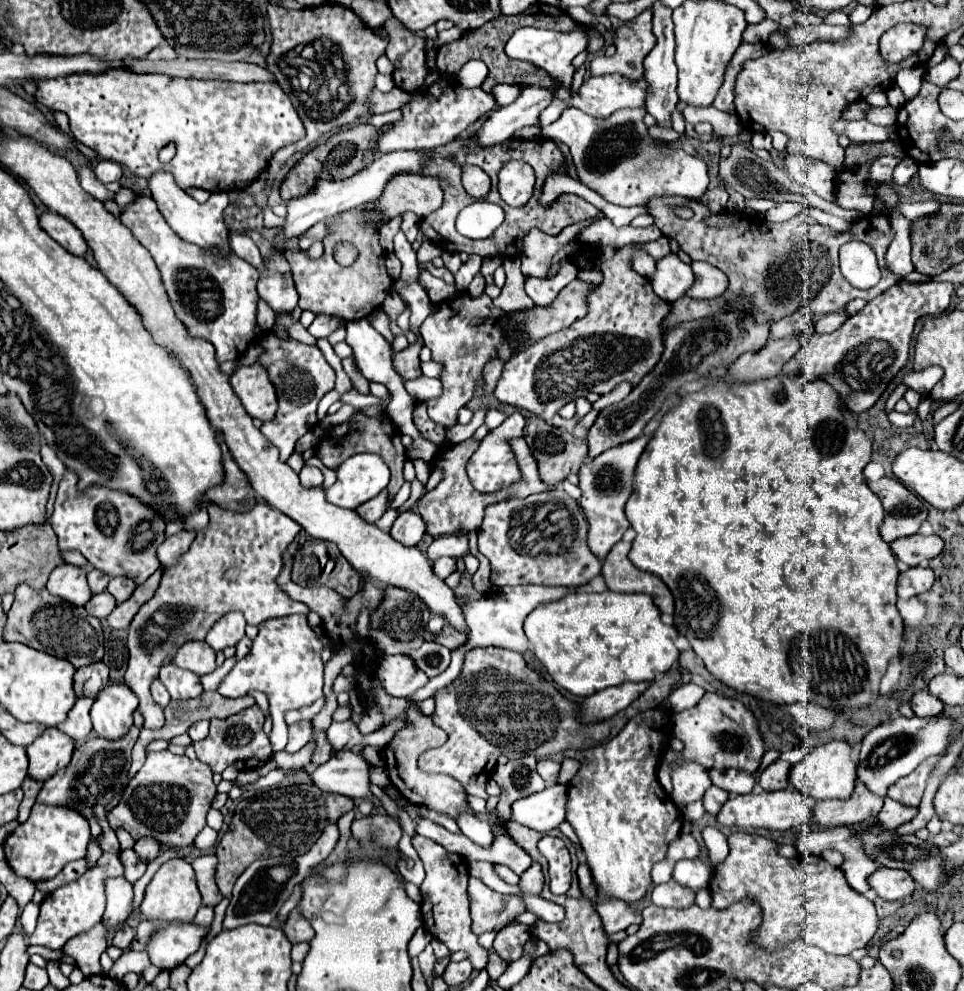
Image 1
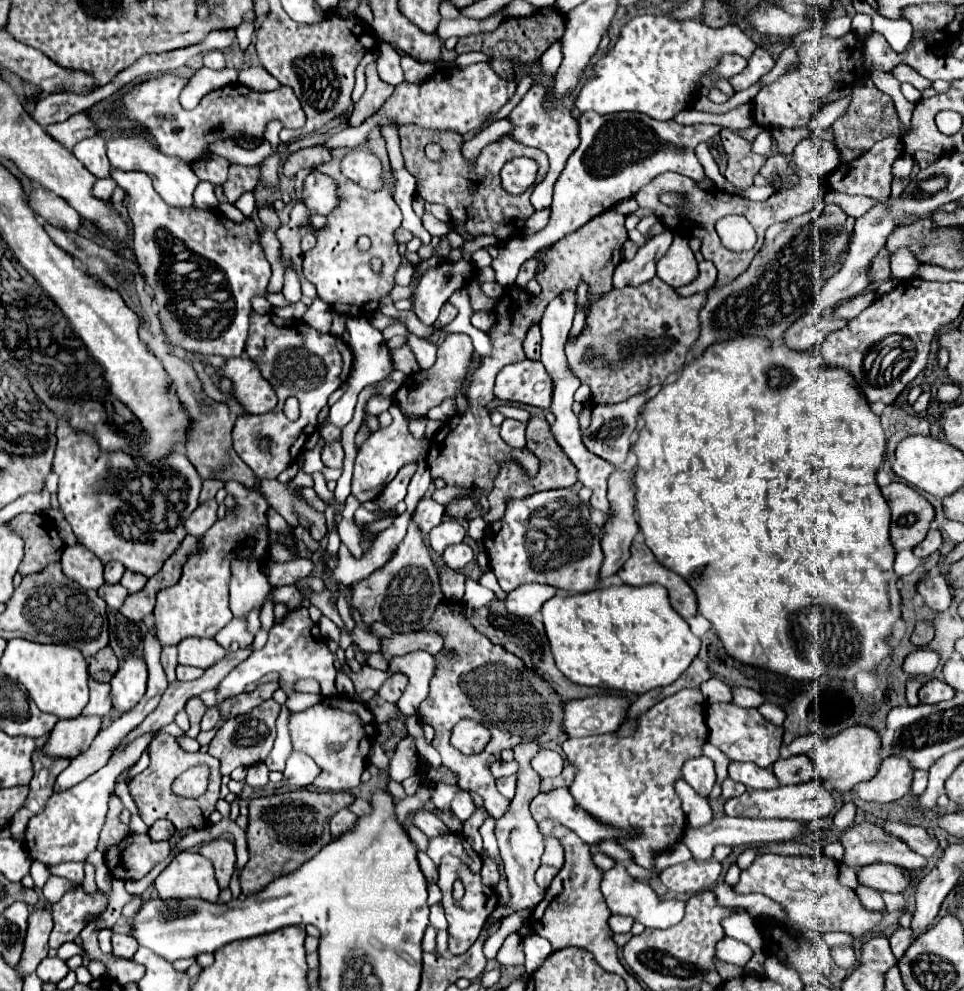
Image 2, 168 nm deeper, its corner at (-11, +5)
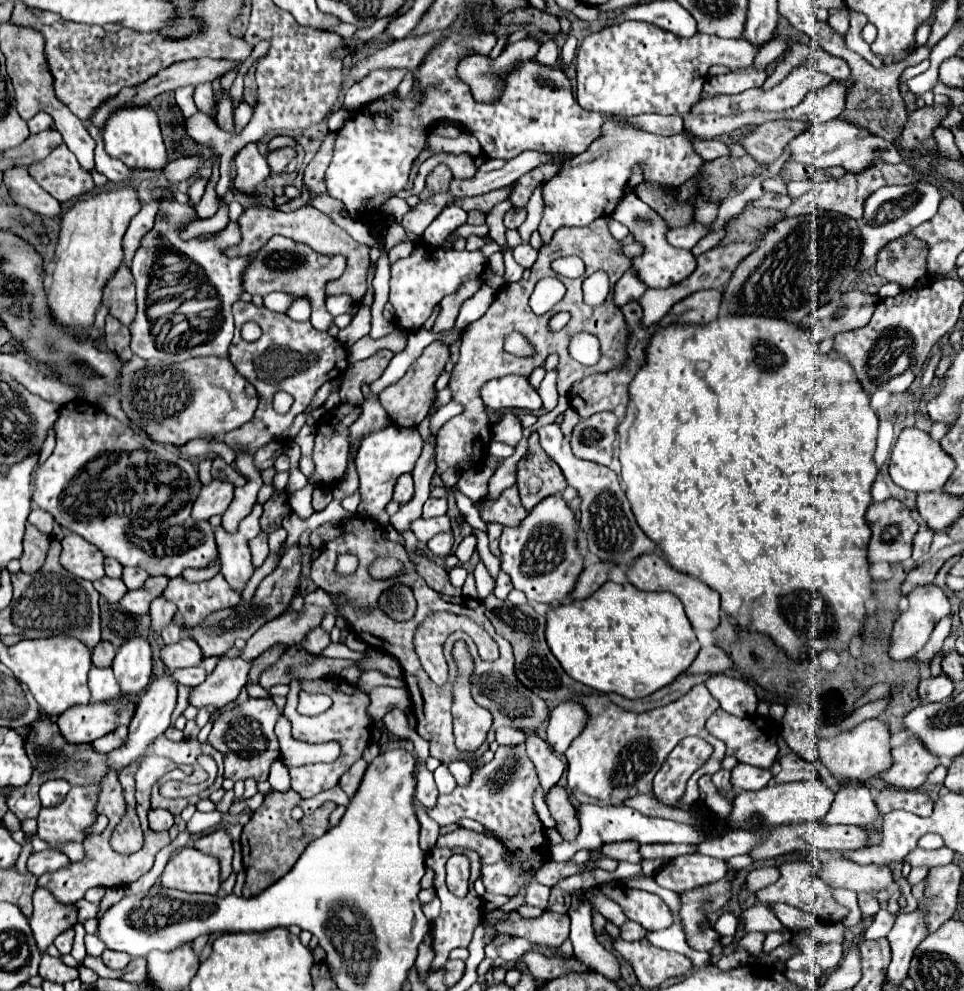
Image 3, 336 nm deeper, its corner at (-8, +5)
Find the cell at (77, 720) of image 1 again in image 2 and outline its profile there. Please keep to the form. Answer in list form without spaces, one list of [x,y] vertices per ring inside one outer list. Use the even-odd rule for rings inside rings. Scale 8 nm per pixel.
[[[89,680],[89,702],[83,708],[83,716],[107,716],[111,712],[111,698],[109,698],[109,684],[101,684],[95,680]]]

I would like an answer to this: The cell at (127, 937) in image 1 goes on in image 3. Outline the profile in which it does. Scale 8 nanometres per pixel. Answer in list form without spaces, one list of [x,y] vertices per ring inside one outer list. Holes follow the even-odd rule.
[[[104,950],[102,962],[104,962],[108,968],[112,968],[112,970],[120,970],[120,968],[124,968],[124,966],[130,962],[130,956],[128,956],[128,954],[118,954],[118,952],[114,952],[114,950]]]

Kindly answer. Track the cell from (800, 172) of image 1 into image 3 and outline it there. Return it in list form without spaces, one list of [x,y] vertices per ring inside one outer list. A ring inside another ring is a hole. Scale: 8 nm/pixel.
[[[834,118],[834,120],[828,120],[824,124],[816,124],[816,126],[804,130],[802,134],[798,134],[788,146],[790,146],[792,158],[796,158],[802,164],[810,164],[816,168],[842,166],[850,174],[864,172],[864,168],[868,168],[868,164],[872,164],[876,160],[902,162],[899,149],[892,142],[886,142],[884,138],[874,136],[866,128],[852,124],[844,118]]]

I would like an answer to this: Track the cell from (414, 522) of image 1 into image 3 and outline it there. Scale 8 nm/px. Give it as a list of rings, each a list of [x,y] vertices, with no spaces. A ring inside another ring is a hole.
[[[428,498],[424,504],[424,518],[446,514],[446,498]]]

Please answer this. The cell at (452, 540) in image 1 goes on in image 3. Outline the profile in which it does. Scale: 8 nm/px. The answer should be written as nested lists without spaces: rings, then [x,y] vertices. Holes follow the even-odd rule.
[[[436,516],[436,518],[416,518],[410,528],[416,534],[418,542],[426,542],[426,538],[432,538],[440,532],[450,532],[450,518],[448,516]]]

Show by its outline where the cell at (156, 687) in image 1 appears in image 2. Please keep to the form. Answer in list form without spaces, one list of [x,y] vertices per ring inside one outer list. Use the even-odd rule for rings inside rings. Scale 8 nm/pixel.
[[[167,646],[161,652],[161,664],[167,674],[167,682],[175,682],[175,666],[177,666],[177,646]]]

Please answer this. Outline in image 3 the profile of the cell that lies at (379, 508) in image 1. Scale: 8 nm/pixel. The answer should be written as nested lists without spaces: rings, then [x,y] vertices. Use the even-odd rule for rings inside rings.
[[[404,474],[398,478],[396,482],[396,488],[394,488],[394,500],[398,500],[400,504],[406,504],[410,502],[414,496],[414,482],[412,482],[412,476],[410,474]]]

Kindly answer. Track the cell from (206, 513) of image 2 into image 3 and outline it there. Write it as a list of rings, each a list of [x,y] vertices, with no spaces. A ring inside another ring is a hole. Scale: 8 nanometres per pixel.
[[[212,480],[200,488],[200,494],[192,506],[192,518],[208,520],[214,514],[224,514],[234,498],[234,484]]]

